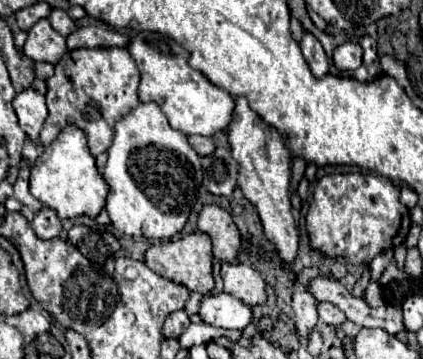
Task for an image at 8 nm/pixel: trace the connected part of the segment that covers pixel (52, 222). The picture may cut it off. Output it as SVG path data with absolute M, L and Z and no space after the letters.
M43 207L35 215L31 227L33 227L33 231L35 231L35 235L39 239L55 239L61 233L61 221L59 221L57 213L53 209L49 209L49 207Z

